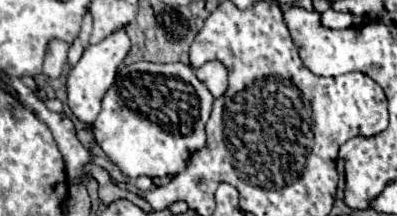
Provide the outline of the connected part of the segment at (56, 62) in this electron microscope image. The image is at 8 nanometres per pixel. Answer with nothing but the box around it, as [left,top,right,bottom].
[43,40,69,78]

